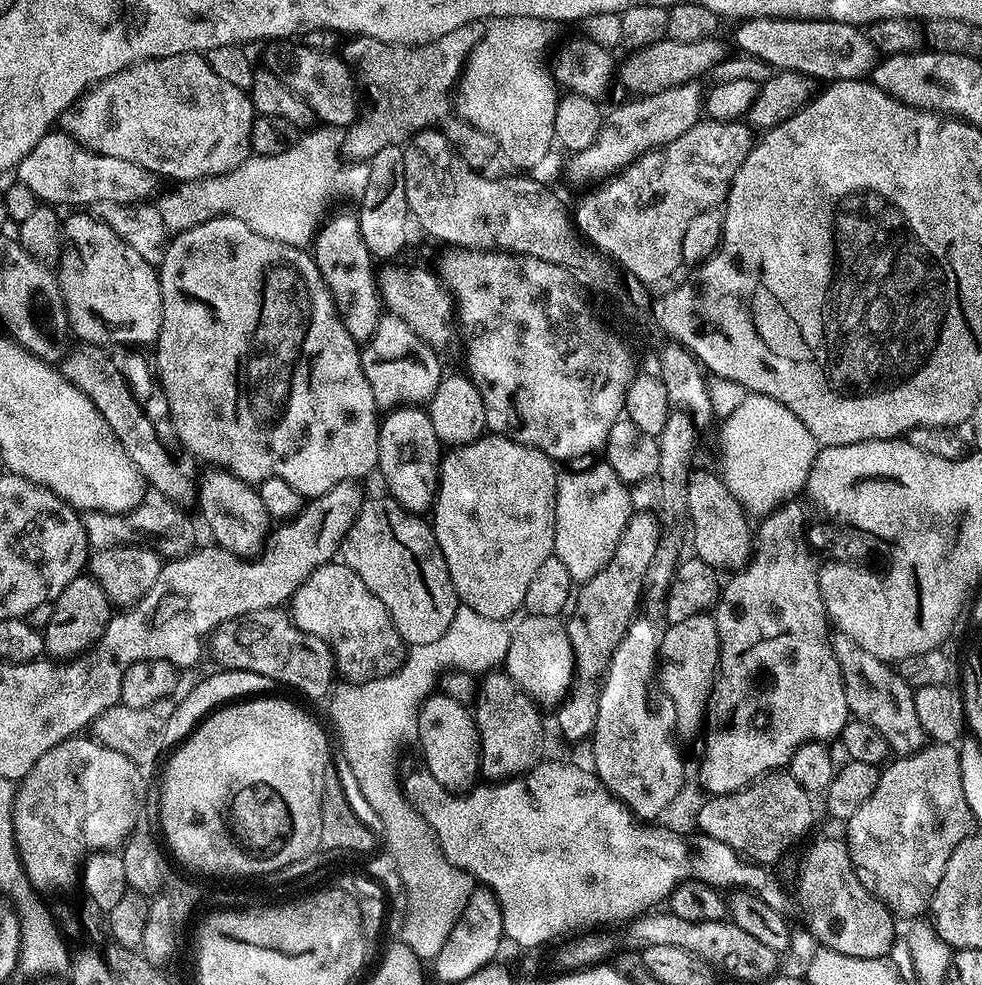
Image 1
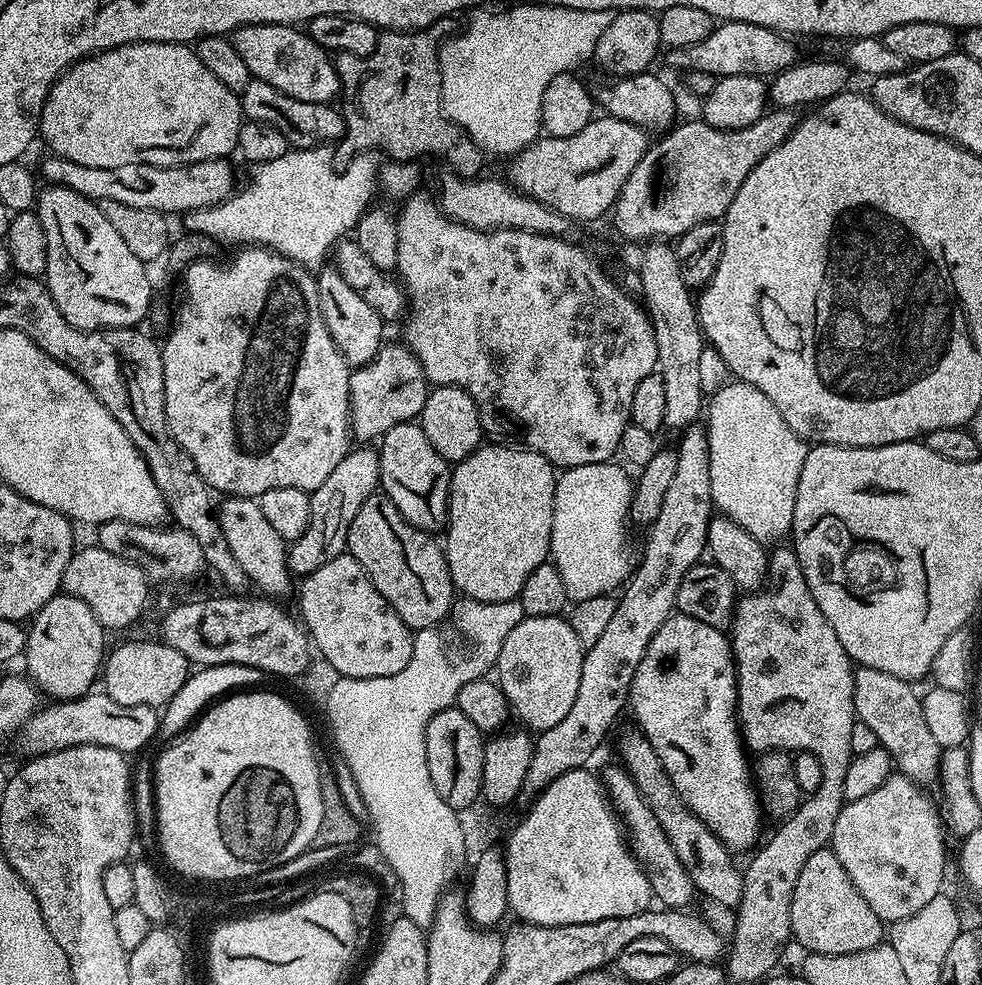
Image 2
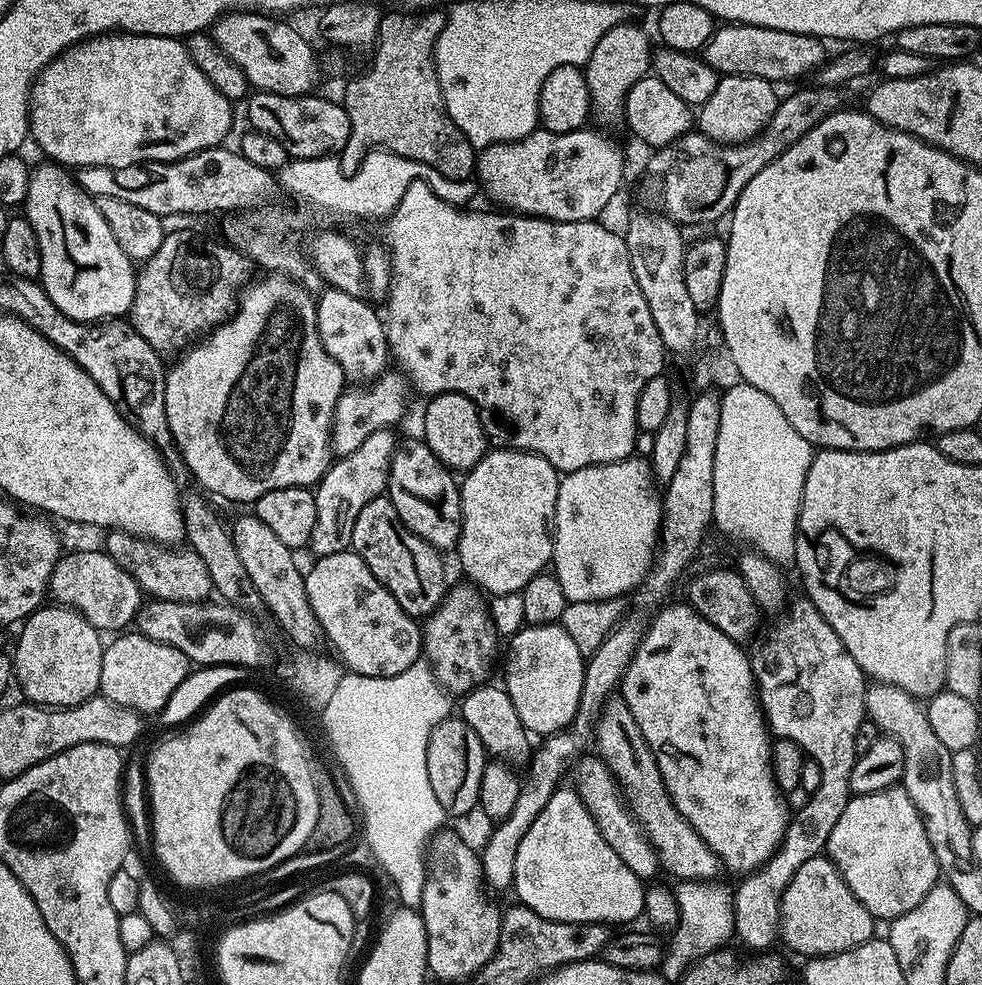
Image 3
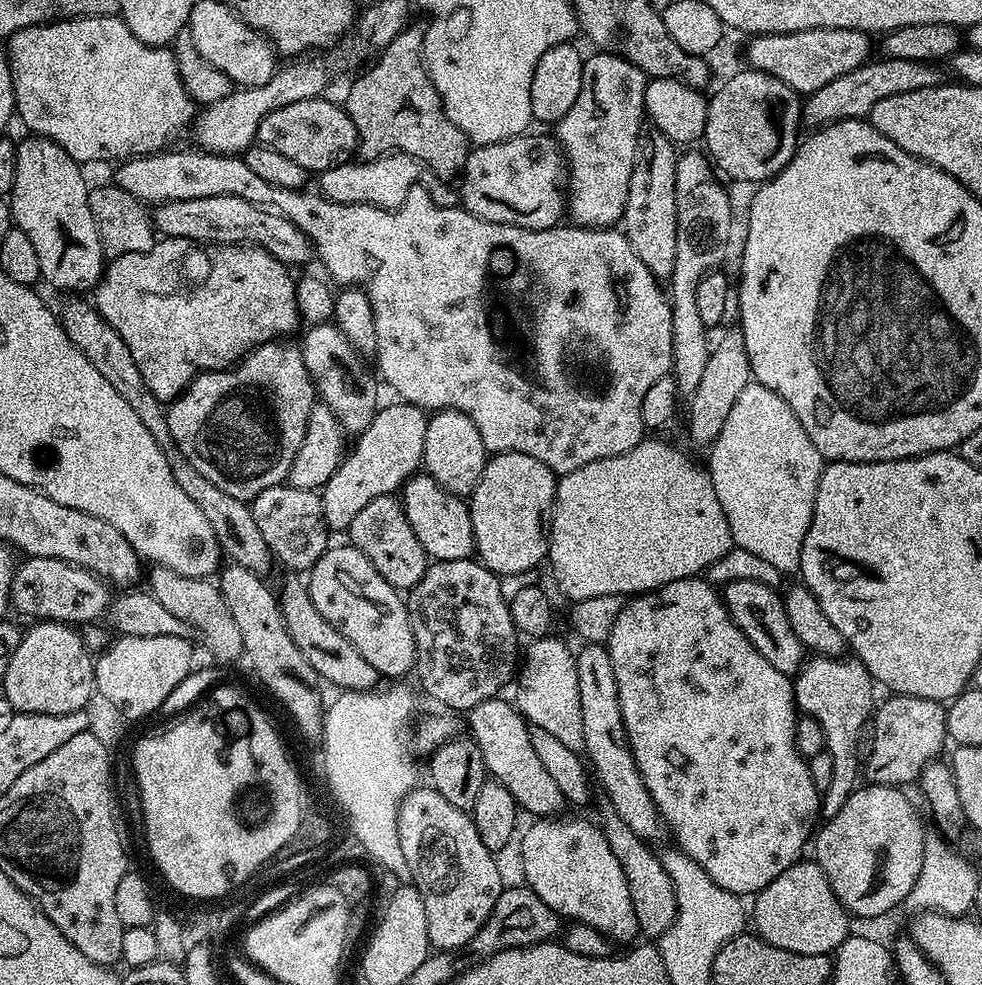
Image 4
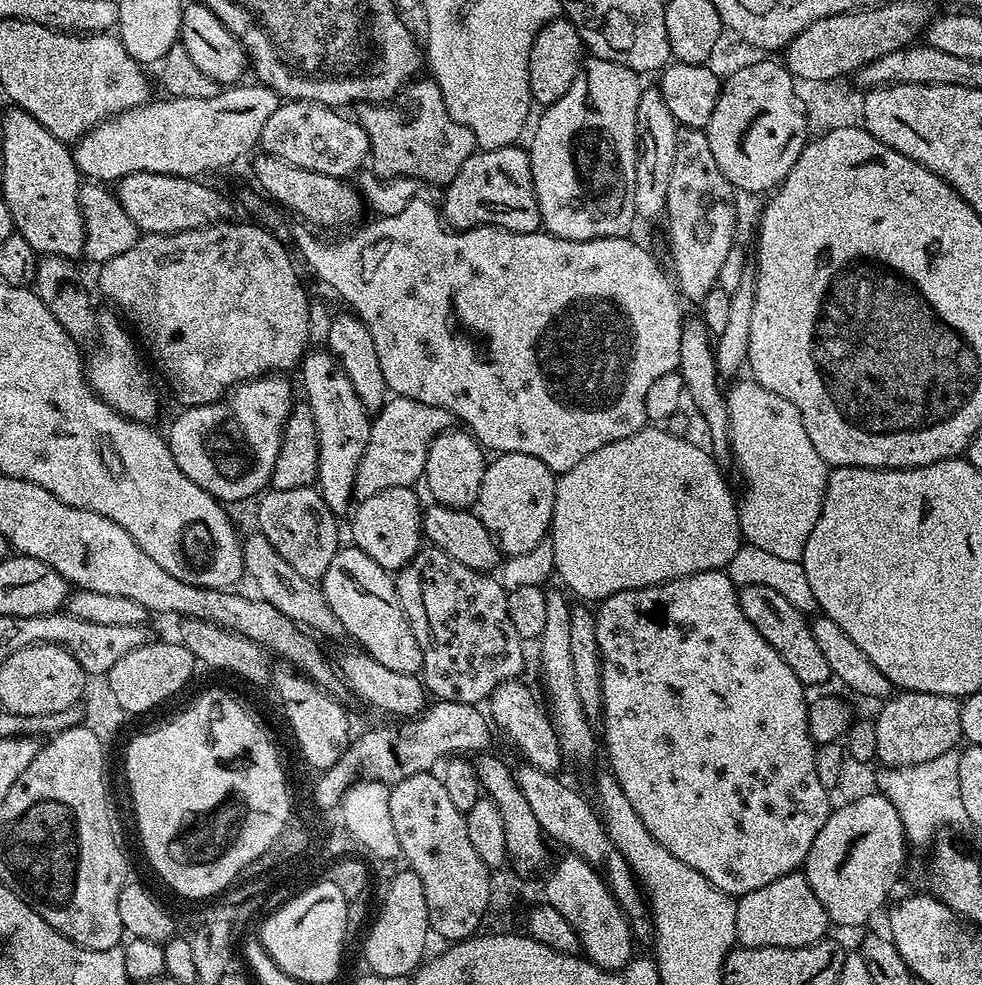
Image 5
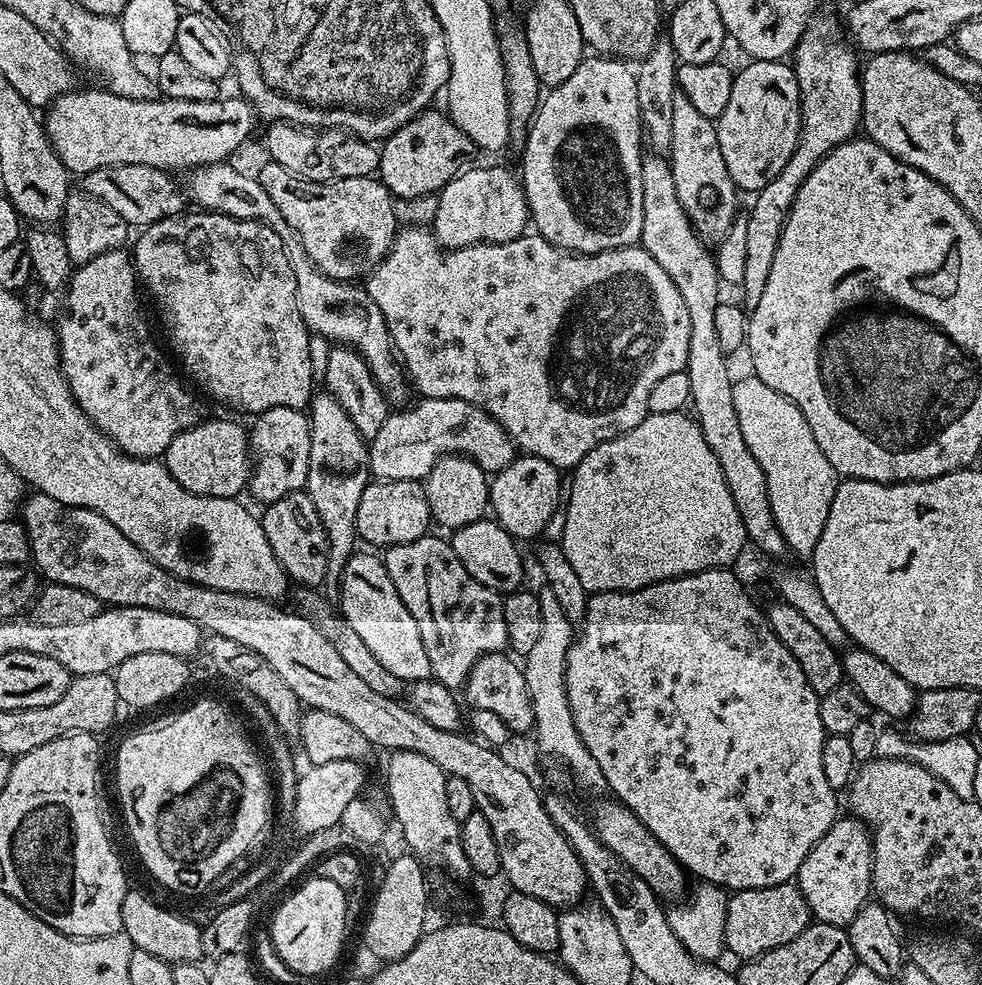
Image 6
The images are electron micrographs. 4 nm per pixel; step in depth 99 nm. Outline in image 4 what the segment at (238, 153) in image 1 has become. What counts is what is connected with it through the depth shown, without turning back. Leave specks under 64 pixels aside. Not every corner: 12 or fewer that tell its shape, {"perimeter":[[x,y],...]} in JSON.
{"perimeter":[[115,16],[7,37],[15,115],[77,164],[194,120],[174,54]]}

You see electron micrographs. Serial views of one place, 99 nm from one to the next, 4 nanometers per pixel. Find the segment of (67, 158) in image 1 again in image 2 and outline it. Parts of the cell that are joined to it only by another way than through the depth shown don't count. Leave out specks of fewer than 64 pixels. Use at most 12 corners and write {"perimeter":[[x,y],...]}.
{"perimeter":[[45,157],[49,185],[165,214],[221,204],[224,158],[99,168]]}

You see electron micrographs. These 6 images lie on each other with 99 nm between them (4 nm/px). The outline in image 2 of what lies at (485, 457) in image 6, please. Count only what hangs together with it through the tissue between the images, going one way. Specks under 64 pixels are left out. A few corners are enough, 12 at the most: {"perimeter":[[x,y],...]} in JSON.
{"perimeter":[[356,447],[311,493],[288,566],[303,578],[347,549],[380,488],[379,451]]}

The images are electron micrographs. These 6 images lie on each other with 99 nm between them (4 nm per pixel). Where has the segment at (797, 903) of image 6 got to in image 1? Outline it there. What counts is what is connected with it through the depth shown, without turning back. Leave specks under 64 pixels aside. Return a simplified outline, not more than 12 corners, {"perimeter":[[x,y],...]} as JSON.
{"perimeter":[[843,839],[820,840],[800,868],[815,943],[878,960],[892,911],[866,887]]}

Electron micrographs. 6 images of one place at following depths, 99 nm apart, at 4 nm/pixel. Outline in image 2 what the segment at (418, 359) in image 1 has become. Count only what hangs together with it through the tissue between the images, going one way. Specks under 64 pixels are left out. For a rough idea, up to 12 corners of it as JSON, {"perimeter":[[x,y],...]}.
{"perimeter":[[385,343],[348,377],[352,434],[379,441],[430,391],[411,348]]}

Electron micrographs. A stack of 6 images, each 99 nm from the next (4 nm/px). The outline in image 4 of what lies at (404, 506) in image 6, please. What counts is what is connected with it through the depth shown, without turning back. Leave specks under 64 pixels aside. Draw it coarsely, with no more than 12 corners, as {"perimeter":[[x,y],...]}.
{"perimeter":[[395,495],[374,498],[346,529],[398,590],[430,558]]}

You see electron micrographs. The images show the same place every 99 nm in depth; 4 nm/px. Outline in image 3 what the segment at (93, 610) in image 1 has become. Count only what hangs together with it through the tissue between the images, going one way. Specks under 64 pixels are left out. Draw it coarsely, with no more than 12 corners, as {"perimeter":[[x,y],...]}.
{"perimeter":[[41,606],[16,640],[23,699],[73,708],[100,692],[101,633]]}

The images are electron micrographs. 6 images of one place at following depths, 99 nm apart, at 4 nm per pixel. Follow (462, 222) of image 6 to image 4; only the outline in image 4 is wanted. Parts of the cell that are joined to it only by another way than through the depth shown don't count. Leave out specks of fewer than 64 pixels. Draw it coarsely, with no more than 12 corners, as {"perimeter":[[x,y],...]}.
{"perimeter":[[551,135],[469,151],[460,204],[534,230],[565,219],[566,160]]}

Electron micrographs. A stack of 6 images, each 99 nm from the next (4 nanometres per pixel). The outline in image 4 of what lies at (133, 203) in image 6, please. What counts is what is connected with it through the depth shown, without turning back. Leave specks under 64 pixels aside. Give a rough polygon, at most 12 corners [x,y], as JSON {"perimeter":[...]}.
{"perimeter":[[237,196],[155,205],[161,237],[314,256],[294,222]]}

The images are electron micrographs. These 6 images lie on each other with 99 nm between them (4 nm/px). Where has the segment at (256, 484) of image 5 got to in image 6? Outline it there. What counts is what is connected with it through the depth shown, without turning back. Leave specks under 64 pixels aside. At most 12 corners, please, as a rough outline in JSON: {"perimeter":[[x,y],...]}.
{"perimeter":[[201,419],[162,462],[187,492],[227,500],[247,489],[250,436]]}

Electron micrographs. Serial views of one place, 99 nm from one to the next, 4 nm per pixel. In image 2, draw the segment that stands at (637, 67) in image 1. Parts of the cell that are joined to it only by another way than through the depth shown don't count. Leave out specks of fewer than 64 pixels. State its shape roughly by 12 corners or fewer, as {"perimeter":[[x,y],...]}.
{"perimeter":[[729,20],[672,68],[771,77],[798,63],[785,33]]}

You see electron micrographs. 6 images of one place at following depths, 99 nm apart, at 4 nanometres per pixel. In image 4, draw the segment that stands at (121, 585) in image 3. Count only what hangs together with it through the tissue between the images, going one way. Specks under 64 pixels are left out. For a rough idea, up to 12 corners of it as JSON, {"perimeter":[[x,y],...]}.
{"perimeter":[[58,558],[15,565],[10,604],[37,621],[87,626],[114,592]]}

